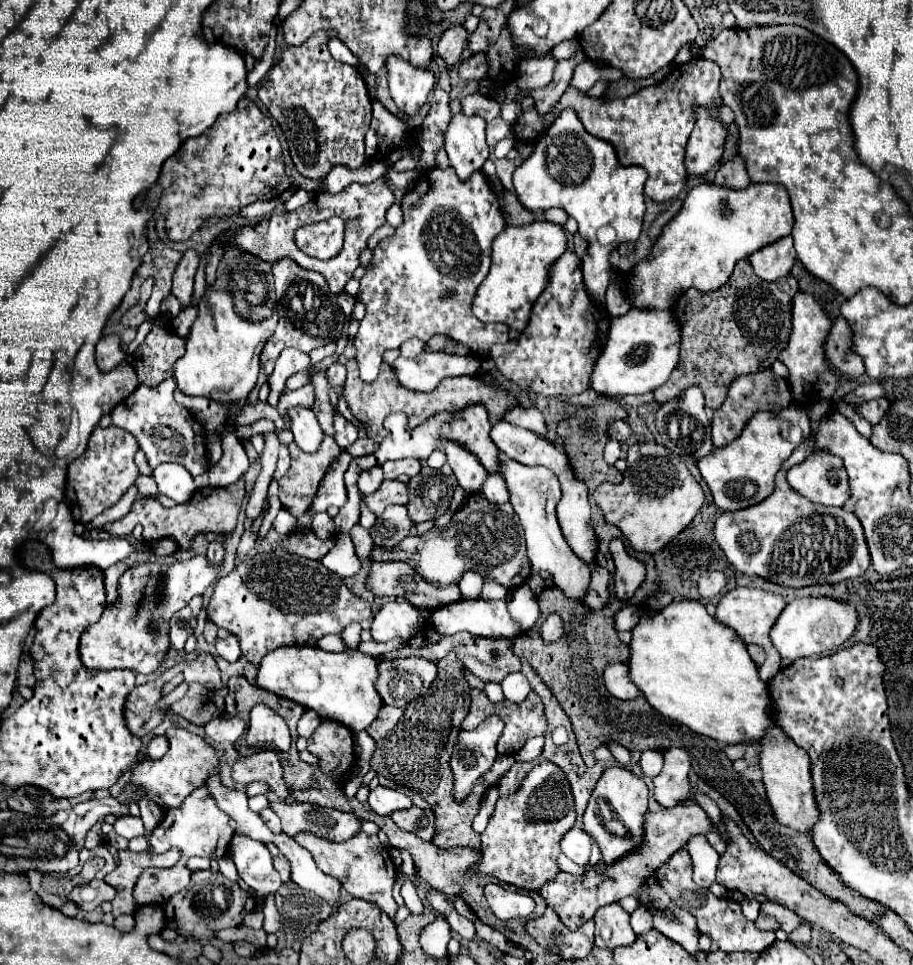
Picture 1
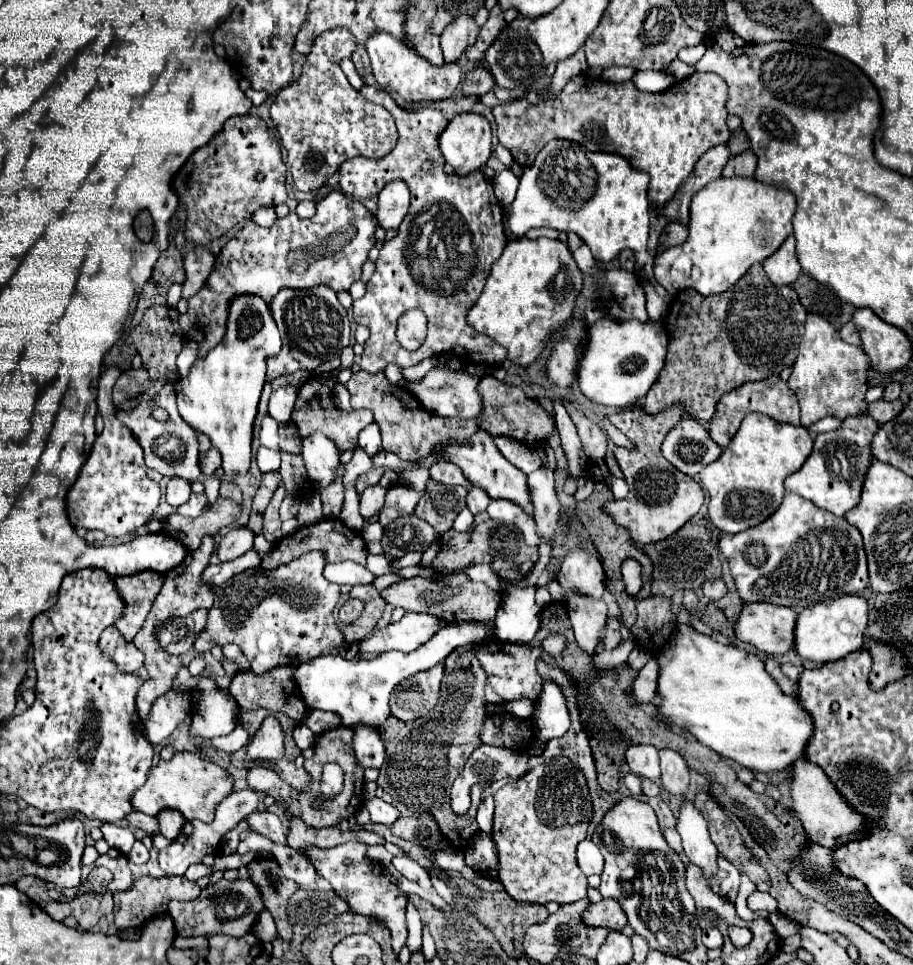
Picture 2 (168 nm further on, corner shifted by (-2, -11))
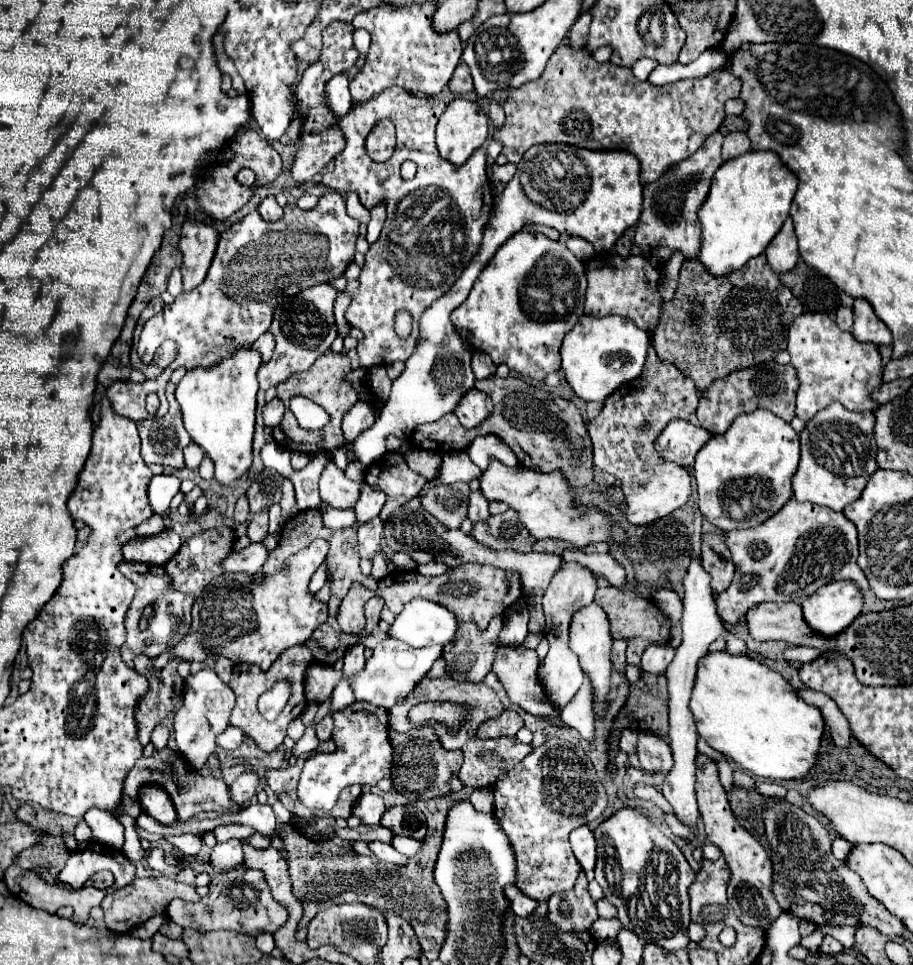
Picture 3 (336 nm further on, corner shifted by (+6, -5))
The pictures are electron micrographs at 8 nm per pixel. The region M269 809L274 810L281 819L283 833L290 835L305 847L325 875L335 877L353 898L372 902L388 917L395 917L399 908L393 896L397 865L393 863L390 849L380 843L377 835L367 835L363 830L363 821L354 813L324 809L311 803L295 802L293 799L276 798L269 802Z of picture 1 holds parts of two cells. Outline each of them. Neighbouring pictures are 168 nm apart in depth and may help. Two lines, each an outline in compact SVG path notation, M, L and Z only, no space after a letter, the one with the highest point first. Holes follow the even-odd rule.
M274 798L269 802L269 809L281 819L283 833L293 838L297 833L307 831L330 841L342 842L363 830L363 821L354 813L324 809L311 803Z
M361 830L347 841L337 842L324 839L312 832L303 831L294 835L294 840L311 853L317 867L325 875L335 877L341 883L341 887L353 898L372 902L378 905L388 917L395 917L399 908L393 896L397 865L393 863L390 849L380 843L377 835L367 835L364 830Z

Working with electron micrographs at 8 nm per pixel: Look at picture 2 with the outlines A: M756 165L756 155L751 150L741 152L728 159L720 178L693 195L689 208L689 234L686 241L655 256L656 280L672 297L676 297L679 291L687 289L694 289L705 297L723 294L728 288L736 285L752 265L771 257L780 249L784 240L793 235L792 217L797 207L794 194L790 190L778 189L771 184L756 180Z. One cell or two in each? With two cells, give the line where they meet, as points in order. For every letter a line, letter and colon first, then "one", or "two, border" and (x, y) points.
A: two, border (721, 177), (738, 176), (754, 177)

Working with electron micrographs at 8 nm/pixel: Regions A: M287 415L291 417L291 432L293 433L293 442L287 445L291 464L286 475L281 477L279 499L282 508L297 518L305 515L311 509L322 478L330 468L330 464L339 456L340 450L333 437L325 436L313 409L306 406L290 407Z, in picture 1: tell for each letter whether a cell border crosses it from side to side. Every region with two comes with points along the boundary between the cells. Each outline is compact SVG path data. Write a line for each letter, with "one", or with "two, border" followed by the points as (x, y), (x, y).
A: two, border (324, 435), (320, 444), (313, 452), (307, 452), (295, 442), (292, 442)

